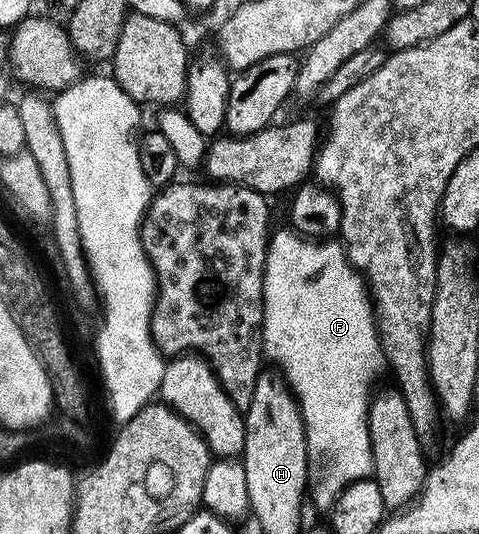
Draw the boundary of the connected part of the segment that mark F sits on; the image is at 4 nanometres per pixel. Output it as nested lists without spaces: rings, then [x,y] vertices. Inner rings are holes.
[[[275,229],[269,239],[266,248],[266,275],[264,276],[264,316],[262,317],[262,348],[267,359],[275,362],[277,369],[290,386],[294,398],[298,401],[298,407],[302,413],[302,419],[306,425],[306,447],[311,459],[324,462],[324,466],[312,486],[312,502],[322,509],[322,512],[329,511],[338,494],[348,484],[352,484],[361,478],[368,478],[374,472],[374,453],[370,447],[370,433],[368,432],[368,408],[370,400],[375,393],[374,381],[378,373],[386,366],[386,357],[382,354],[382,346],[378,343],[378,327],[374,325],[374,303],[370,300],[370,291],[365,278],[358,273],[358,269],[350,265],[346,255],[346,247],[338,240],[315,240],[309,236],[303,236],[293,229]]]

